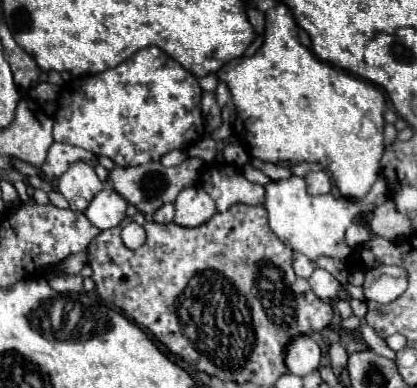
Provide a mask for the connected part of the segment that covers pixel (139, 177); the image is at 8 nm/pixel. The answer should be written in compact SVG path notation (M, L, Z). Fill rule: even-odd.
M199 157L193 159L185 159L181 165L177 167L163 167L161 163L145 163L139 167L113 167L109 171L109 183L113 185L113 189L133 207L137 207L139 213L143 215L153 215L161 205L165 203L173 203L175 197L179 195L179 191L187 189L187 187L195 187L201 175L205 161Z

